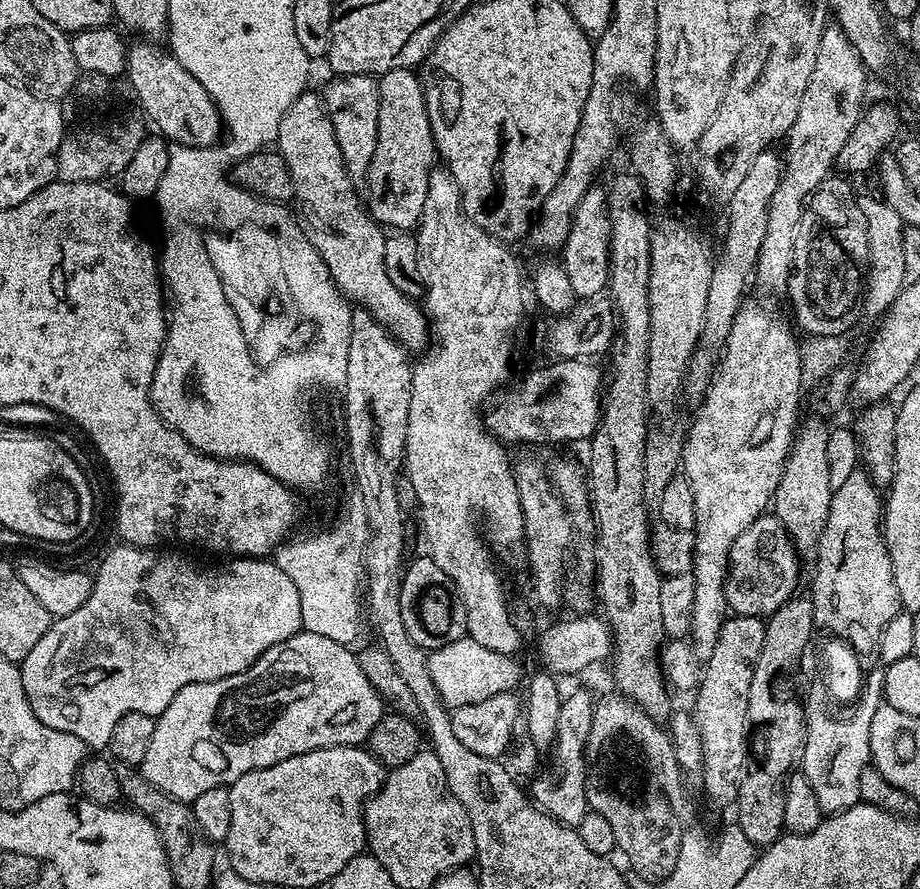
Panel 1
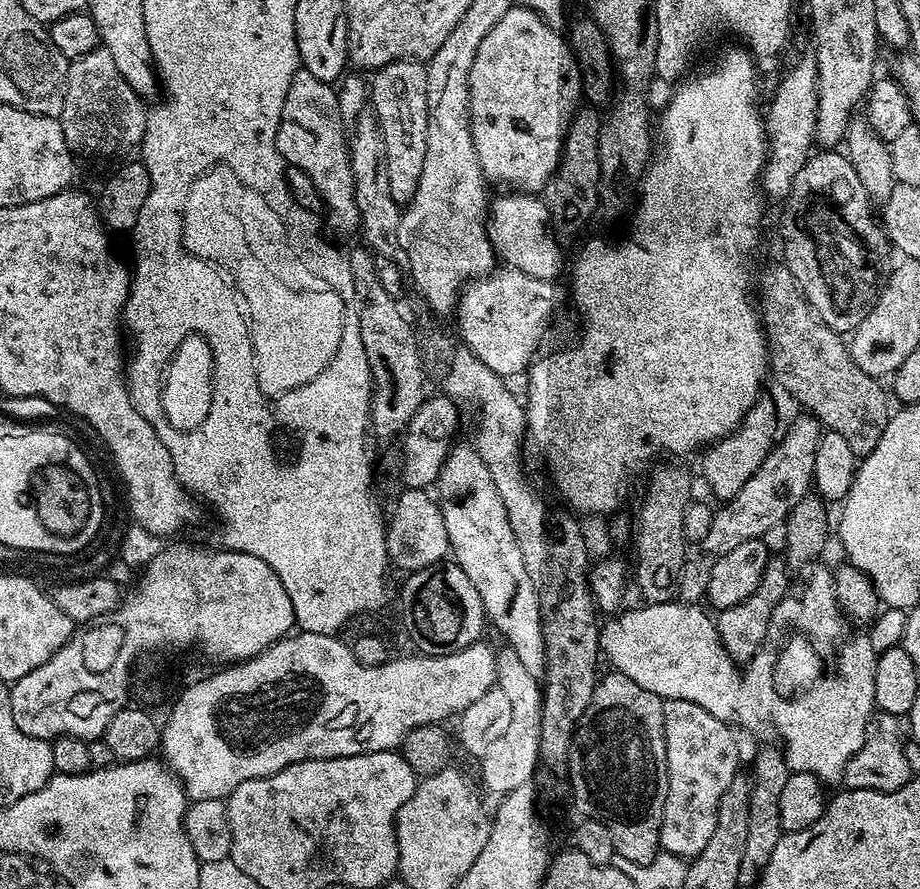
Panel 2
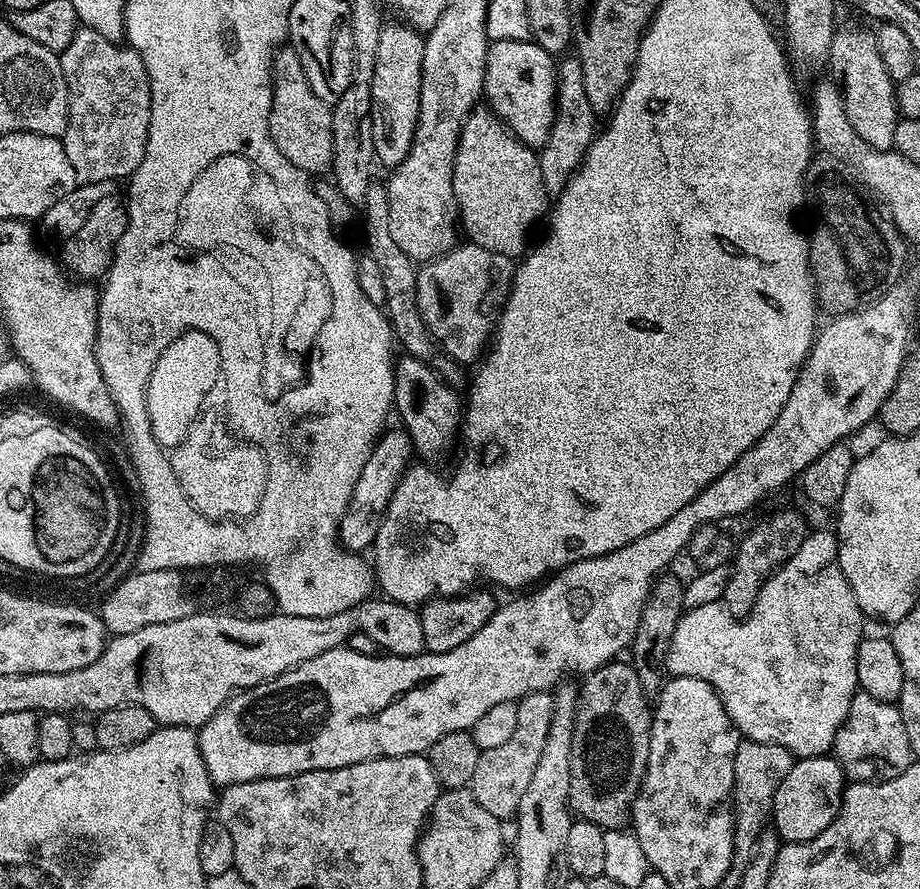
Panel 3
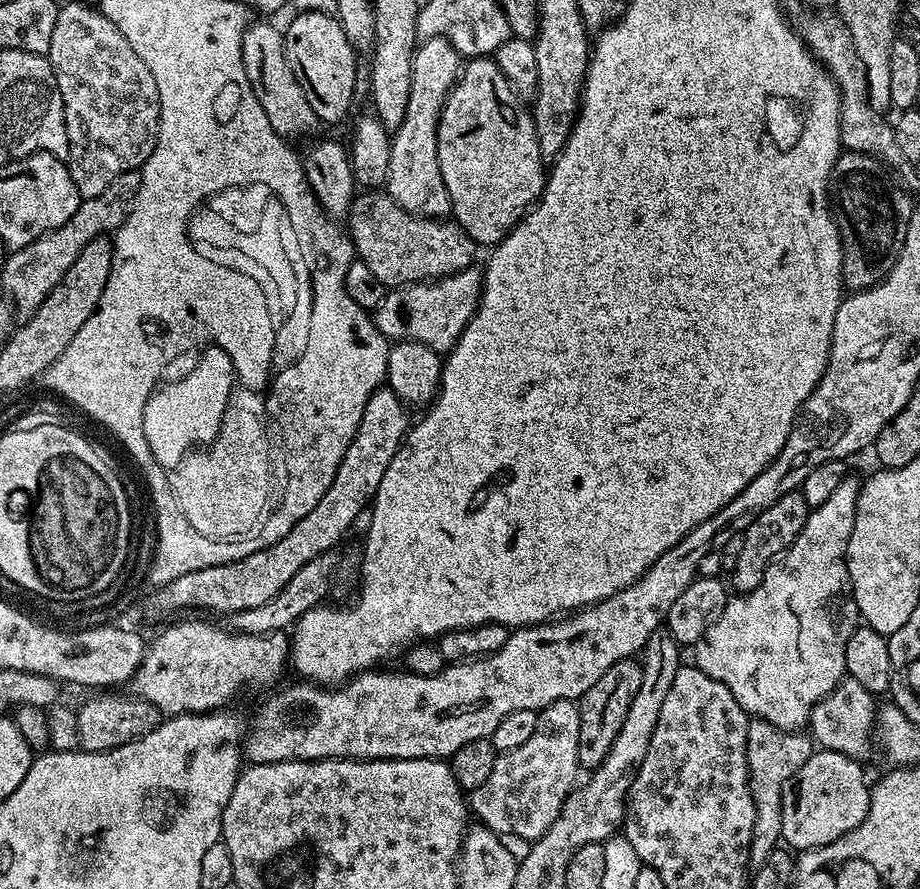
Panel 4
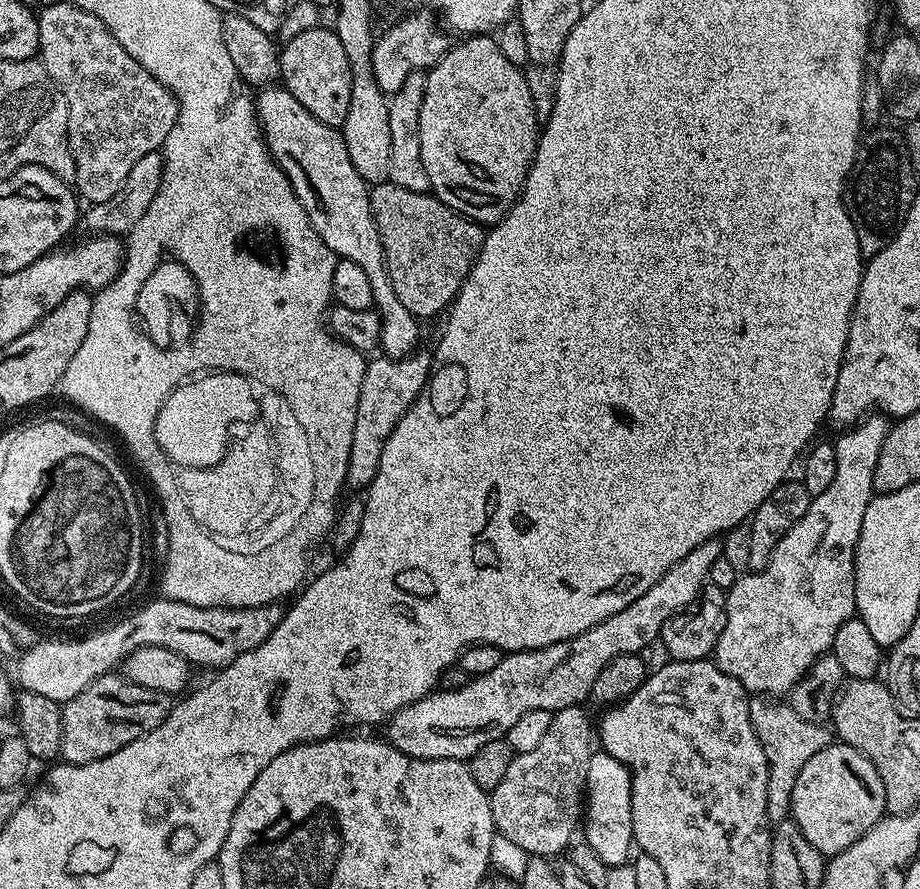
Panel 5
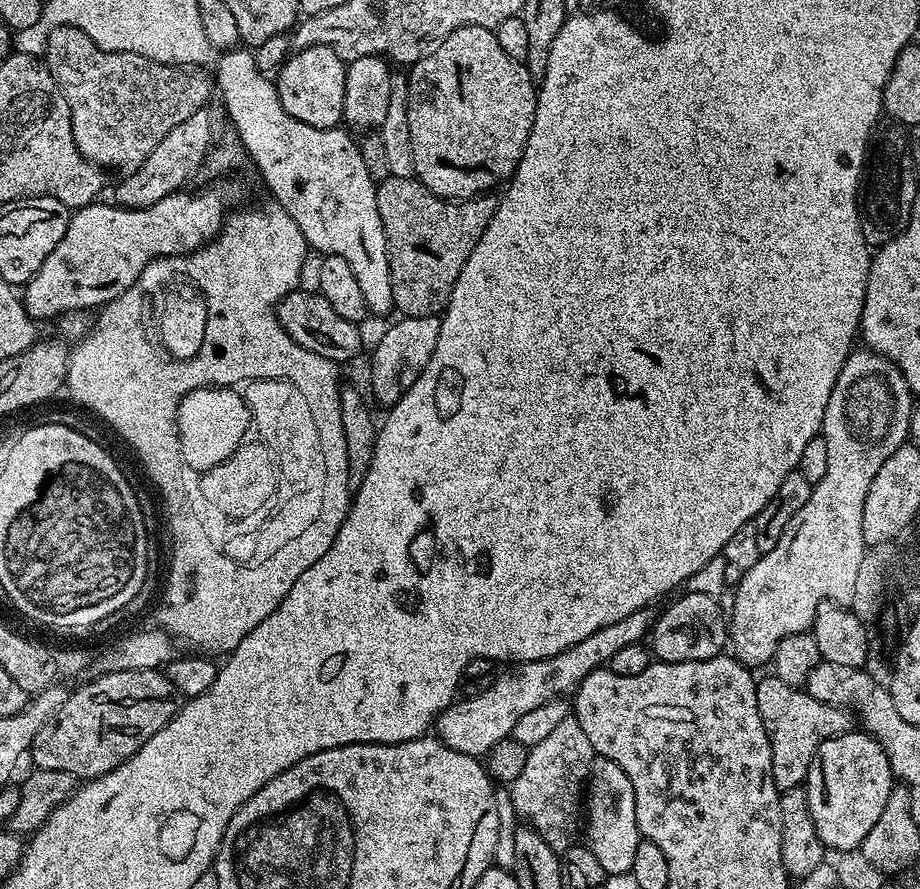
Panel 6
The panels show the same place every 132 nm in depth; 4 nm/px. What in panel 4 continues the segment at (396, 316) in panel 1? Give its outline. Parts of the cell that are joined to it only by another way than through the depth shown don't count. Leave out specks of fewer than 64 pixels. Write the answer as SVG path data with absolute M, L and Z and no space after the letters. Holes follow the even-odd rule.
M249 23L242 38L242 62L254 94L262 110L266 110L270 126L274 126L279 136L304 136L318 127L314 109L306 98L306 90L302 90L298 78L294 78L294 70L290 70L290 62L286 62L284 34L279 27L276 29L272 24Z

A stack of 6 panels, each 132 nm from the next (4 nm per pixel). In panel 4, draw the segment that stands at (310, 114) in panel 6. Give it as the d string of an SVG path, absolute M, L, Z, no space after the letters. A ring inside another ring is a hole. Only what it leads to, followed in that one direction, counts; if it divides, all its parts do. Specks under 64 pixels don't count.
M296 12L288 28L283 29L284 53L286 62L290 62L290 70L294 70L294 78L306 90L306 98L314 109L317 121L336 124L348 112L352 100L356 96L356 61L358 53L346 38L346 30L342 30L340 21L331 12Z

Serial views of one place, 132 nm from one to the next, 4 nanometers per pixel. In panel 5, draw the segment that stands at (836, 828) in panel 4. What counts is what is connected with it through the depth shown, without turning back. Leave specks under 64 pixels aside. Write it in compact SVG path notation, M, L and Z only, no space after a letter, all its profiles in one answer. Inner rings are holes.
M833 742L820 746L795 773L791 819L806 834L806 842L826 858L854 846L885 815L886 790L878 770L858 750Z

